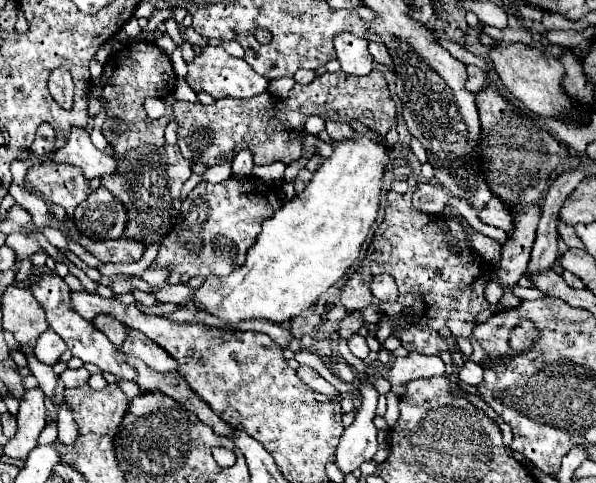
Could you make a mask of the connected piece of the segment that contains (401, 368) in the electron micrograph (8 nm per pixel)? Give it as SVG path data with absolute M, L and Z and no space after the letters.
M410 353L408 357L398 357L388 369L388 381L392 385L394 395L402 395L406 391L406 383L420 377L436 377L444 373L444 361L440 357L428 357L422 353Z

